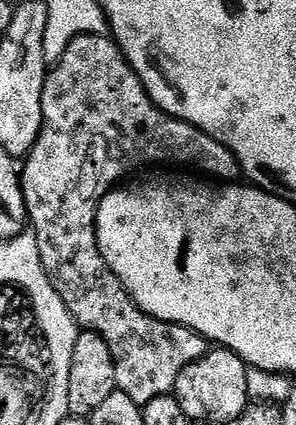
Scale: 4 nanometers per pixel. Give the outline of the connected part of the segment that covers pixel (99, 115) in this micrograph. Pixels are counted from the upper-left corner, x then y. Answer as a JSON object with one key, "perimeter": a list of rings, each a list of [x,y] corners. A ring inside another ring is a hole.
{"perimeter":[[[82,34],[79,38],[74,38],[72,44],[68,44],[68,48],[64,52],[62,59],[59,62],[53,63],[53,65],[49,67],[46,75],[44,96],[42,97],[42,127],[40,128],[40,136],[20,166],[22,191],[24,192],[24,200],[26,201],[26,217],[29,225],[32,227],[32,233],[36,236],[36,240],[38,241],[42,267],[48,276],[48,280],[52,284],[52,288],[56,288],[60,300],[64,300],[68,312],[73,316],[74,321],[78,323],[82,330],[96,332],[105,340],[108,344],[108,352],[112,352],[112,360],[116,364],[116,384],[118,385],[118,389],[124,392],[124,396],[128,396],[128,400],[132,400],[136,405],[144,407],[152,400],[156,400],[156,396],[173,394],[174,385],[180,376],[180,372],[184,372],[184,368],[188,364],[192,364],[205,356],[208,343],[204,336],[200,336],[196,331],[190,330],[186,326],[172,324],[171,322],[161,322],[143,312],[139,306],[134,303],[132,296],[128,293],[125,286],[120,284],[118,277],[108,268],[108,264],[100,252],[98,237],[96,236],[98,205],[102,202],[102,198],[107,192],[115,189],[115,187],[123,181],[122,162],[179,162],[182,166],[198,166],[199,172],[202,173],[199,175],[209,176],[211,179],[217,180],[222,184],[233,183],[235,179],[237,179],[234,177],[239,177],[239,175],[242,174],[242,169],[236,160],[236,156],[232,156],[232,152],[228,152],[228,148],[224,148],[224,144],[212,140],[212,136],[208,136],[204,131],[196,129],[192,124],[188,124],[179,118],[173,118],[171,114],[165,114],[164,111],[150,99],[148,92],[144,88],[144,84],[140,80],[140,76],[136,76],[136,72],[128,64],[124,52],[119,48],[113,37],[107,36],[106,34]]]}

